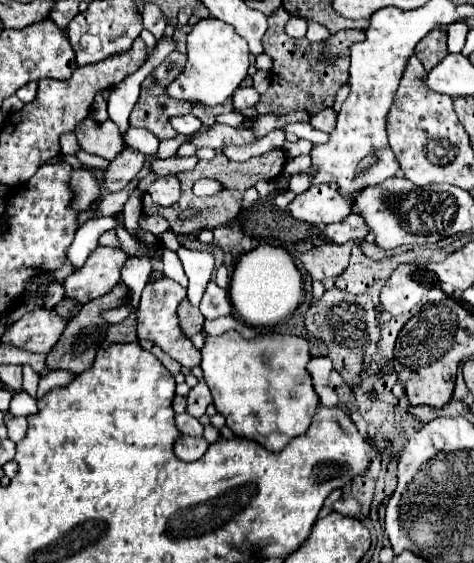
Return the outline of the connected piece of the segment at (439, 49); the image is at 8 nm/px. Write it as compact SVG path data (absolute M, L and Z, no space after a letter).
M432 30L428 32L428 36L424 36L414 52L420 62L424 64L426 70L432 70L438 62L442 62L444 54L446 54L446 38L440 30Z

